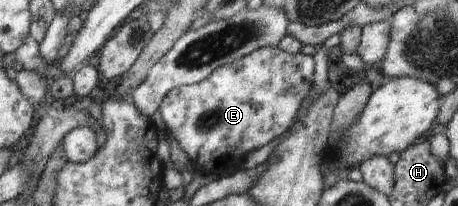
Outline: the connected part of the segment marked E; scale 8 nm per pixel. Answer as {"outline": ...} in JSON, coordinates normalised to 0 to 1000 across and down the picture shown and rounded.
{"outline":[[[572,228],[507,311],[474,330],[434,403],[380,422],[349,500],[347,539],[367,660],[391,689],[395,723],[410,752],[419,816],[432,840],[474,840],[487,854],[524,816],[544,738],[581,709],[627,641],[648,583],[648,544],[675,451],[683,359],[681,267],[629,262],[607,228]]]}

